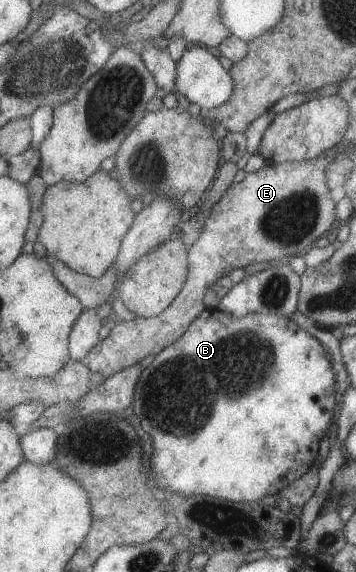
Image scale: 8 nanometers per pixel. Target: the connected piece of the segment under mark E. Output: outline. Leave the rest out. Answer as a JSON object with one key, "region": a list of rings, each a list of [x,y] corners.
{"region":[[[331,155],[317,156],[307,161],[265,164],[255,172],[245,174],[239,182],[231,182],[223,195],[210,207],[208,218],[198,240],[187,248],[188,272],[185,283],[175,299],[156,316],[144,318],[136,316],[129,321],[116,319],[115,325],[102,341],[97,342],[83,359],[83,363],[93,374],[108,378],[114,373],[133,364],[138,364],[147,355],[157,355],[167,345],[178,340],[187,326],[203,311],[203,294],[221,275],[228,275],[233,269],[244,268],[248,263],[278,263],[282,257],[303,254],[331,227],[335,217],[335,203],[329,194],[326,182],[326,168],[335,161]]]}

